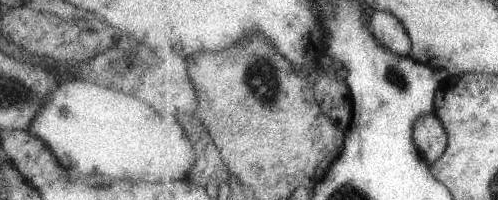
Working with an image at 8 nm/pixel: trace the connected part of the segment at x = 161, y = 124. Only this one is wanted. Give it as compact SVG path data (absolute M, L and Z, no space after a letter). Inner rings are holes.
M60 77L59 84L50 90L47 102L31 122L31 127L32 131L28 128L26 130L38 135L40 141L44 141L44 145L54 153L60 165L71 175L81 178L90 177L90 173L94 173L92 177L104 181L106 177L110 177L110 181L130 179L150 183L173 182L184 180L194 165L196 147L192 147L192 141L186 137L176 117L156 113L148 104L138 101L136 97L116 93L86 79Z

